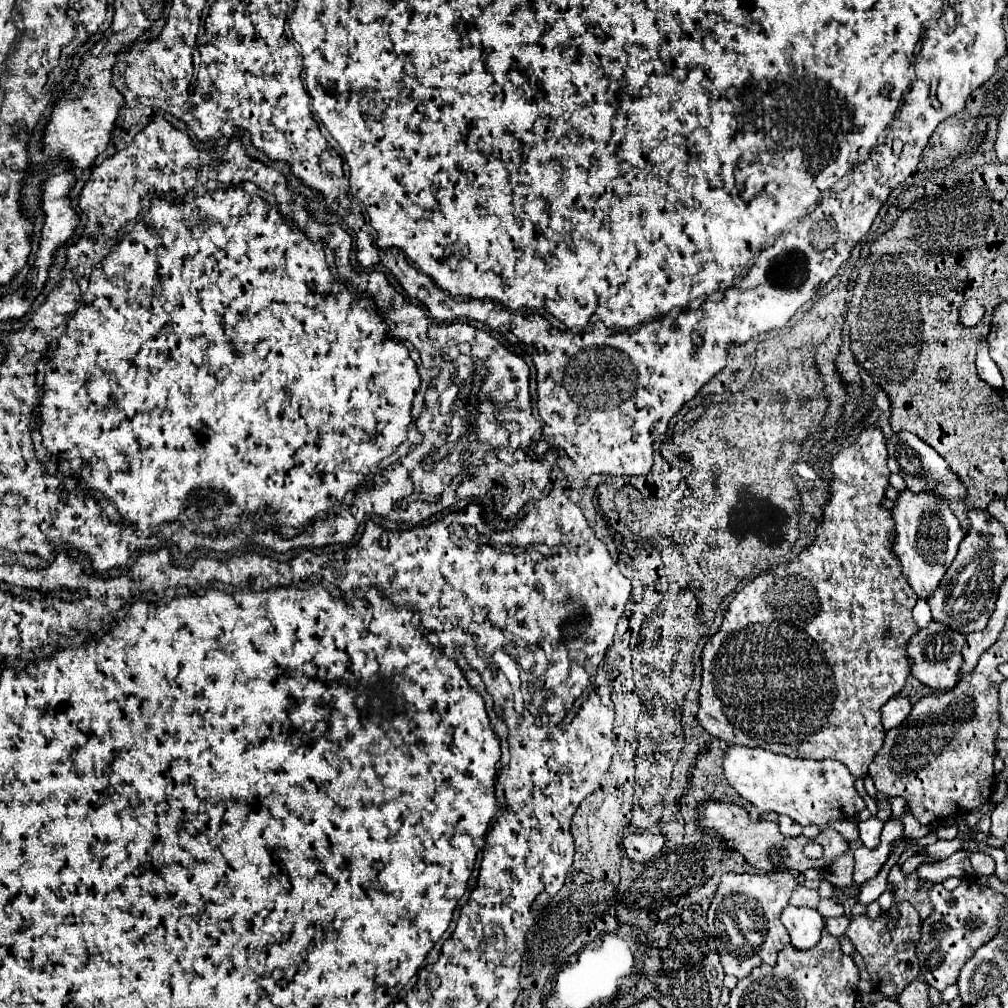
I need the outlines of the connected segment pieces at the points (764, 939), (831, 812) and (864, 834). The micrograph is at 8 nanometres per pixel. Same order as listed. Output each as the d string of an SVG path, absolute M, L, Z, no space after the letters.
M788 871L770 875L722 875L714 901L708 909L708 927L716 939L726 975L744 979L754 967L762 963L776 963L778 951L790 943L788 931L780 923L780 913L788 905L796 885L798 881Z
M726 745L722 769L726 781L736 789L736 793L750 801L754 807L762 811L774 811L778 815L788 815L802 827L814 823L824 829L830 821L858 813L856 803L860 803L860 811L864 809L864 801L854 789L856 777L840 761L792 759L764 749Z
M870 817L870 819L858 823L858 833L860 833L860 841L864 843L864 847L868 847L868 849L876 849L876 845L880 843L882 825L884 825L884 823L878 821L876 817Z

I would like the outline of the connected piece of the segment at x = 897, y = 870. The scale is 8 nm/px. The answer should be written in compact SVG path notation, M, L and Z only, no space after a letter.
M894 865L888 873L888 891L894 893L894 903L892 907L884 913L888 917L886 927L896 927L898 921L898 905L908 901L918 913L920 913L920 923L932 913L932 903L928 899L928 889L932 887L932 881L922 881L916 873L904 875L902 865Z

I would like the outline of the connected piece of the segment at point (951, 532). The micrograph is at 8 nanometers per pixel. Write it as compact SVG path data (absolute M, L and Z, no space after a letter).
M908 487L900 491L898 499L894 501L892 519L896 523L892 551L902 565L902 575L912 591L920 599L926 599L934 593L948 565L954 561L958 545L966 533L960 529L960 523L948 509L948 501L944 501L944 497L936 497L936 493L912 493Z

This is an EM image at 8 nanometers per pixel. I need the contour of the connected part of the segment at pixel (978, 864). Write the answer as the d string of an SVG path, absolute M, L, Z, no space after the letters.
M982 851L972 853L972 855L970 855L970 863L972 863L974 871L978 871L980 875L992 875L992 873L994 873L994 867L996 867L994 859L992 859L990 855L982 853Z

